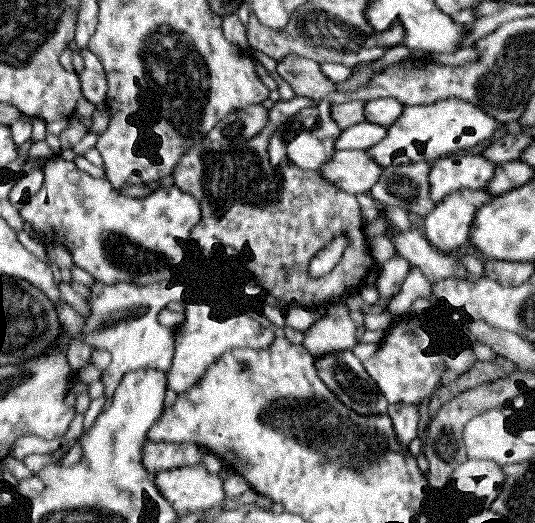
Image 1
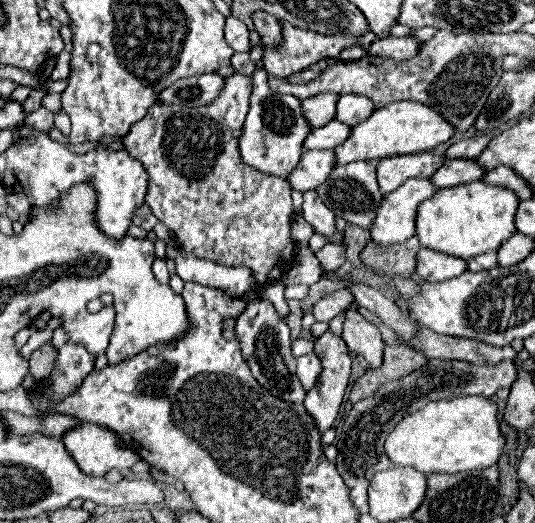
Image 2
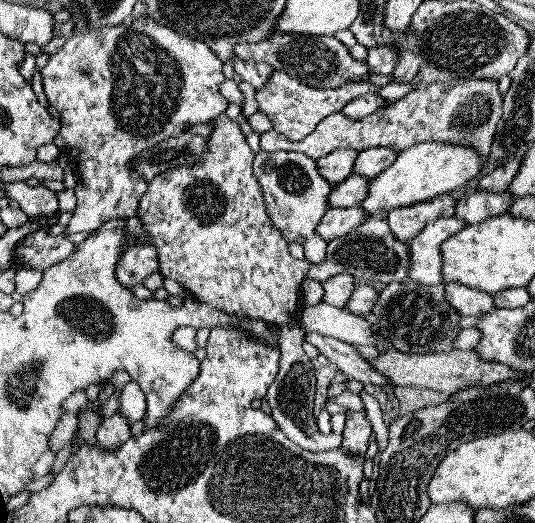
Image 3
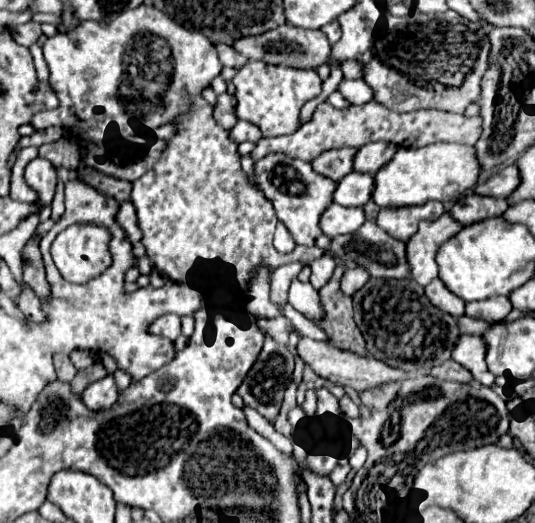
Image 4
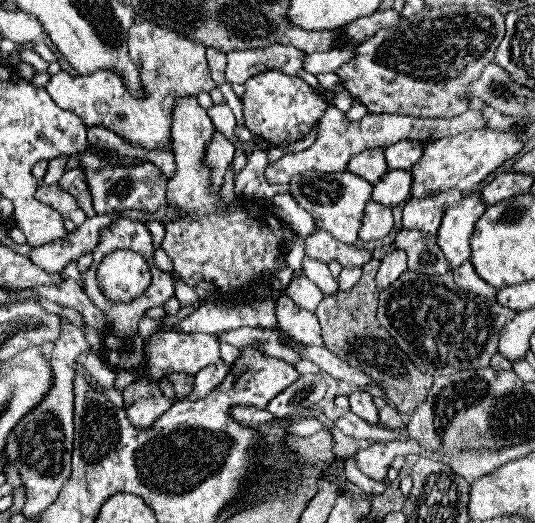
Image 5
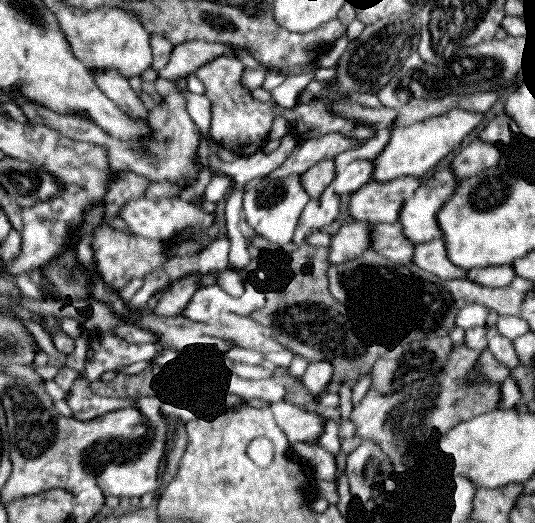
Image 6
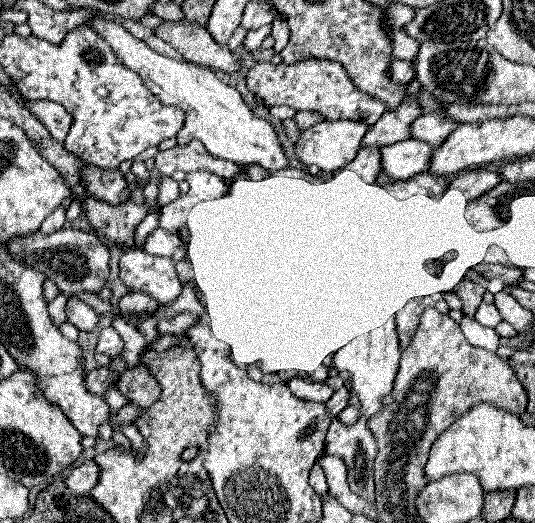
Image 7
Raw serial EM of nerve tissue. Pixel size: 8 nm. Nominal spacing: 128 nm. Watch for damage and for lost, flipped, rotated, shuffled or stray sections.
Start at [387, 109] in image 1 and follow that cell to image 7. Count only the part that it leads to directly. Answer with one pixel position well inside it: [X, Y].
[431, 129]

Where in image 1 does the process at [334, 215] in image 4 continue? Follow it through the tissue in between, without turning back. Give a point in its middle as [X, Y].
[352, 171]

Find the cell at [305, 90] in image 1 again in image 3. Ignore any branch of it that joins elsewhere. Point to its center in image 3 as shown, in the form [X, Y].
[257, 74]

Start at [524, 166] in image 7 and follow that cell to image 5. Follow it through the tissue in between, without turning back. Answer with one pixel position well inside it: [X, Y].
[502, 187]

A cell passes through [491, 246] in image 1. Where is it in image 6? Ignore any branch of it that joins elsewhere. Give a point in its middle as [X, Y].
[496, 219]

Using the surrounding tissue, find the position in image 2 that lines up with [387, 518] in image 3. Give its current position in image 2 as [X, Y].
[349, 471]

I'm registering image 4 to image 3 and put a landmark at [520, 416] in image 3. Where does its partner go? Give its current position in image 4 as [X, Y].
[495, 432]

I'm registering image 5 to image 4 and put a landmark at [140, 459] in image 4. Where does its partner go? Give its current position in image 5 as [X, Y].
[179, 481]

